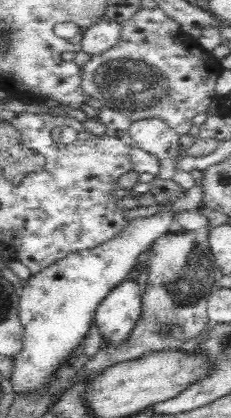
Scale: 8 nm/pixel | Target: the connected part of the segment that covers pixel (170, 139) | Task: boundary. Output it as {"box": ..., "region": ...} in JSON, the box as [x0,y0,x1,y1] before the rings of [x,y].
{"box":[128,118,183,181],"region":[[[160,118],[139,119],[132,122],[128,131],[136,148],[153,154],[160,160],[158,178],[171,181],[175,175],[174,166],[183,155],[179,144],[179,133]]]}

